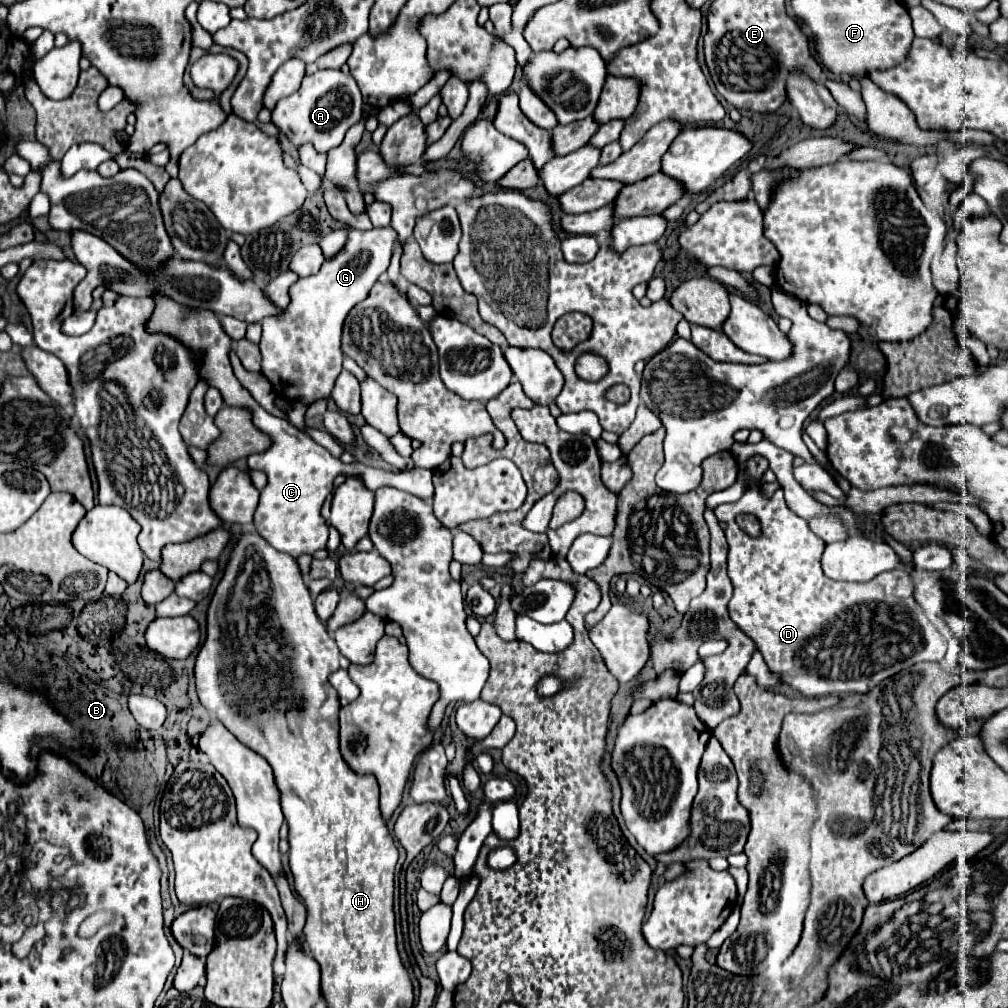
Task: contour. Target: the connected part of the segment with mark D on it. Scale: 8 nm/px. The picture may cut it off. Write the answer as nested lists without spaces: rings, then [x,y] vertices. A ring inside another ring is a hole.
[[[753,487],[739,501],[719,505],[715,515],[719,521],[727,523],[727,573],[735,589],[729,601],[729,617],[737,629],[753,639],[769,671],[777,673],[783,685],[789,685],[807,697],[867,693],[883,679],[893,677],[915,663],[943,659],[947,641],[915,603],[911,577],[903,569],[893,569],[867,583],[843,583],[829,579],[821,569],[825,543],[811,533],[805,519],[785,505],[781,489],[777,489],[771,499],[763,499],[759,487]],[[739,513],[759,519],[759,537],[751,537],[739,529],[735,521]]]

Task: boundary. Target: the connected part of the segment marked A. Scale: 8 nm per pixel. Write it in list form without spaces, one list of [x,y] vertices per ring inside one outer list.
[[[331,69],[317,71],[303,77],[299,91],[277,101],[275,109],[271,111],[271,121],[295,149],[301,143],[313,143],[315,151],[327,153],[329,149],[341,145],[341,139],[345,139],[349,127],[361,119],[361,101],[359,87],[351,75]]]

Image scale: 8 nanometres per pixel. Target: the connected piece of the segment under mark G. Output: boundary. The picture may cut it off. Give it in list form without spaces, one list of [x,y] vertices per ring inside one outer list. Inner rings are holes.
[[[393,227],[359,231],[351,229],[345,247],[331,259],[327,259],[317,275],[299,279],[289,289],[289,305],[279,315],[263,319],[263,337],[259,343],[263,363],[261,371],[289,401],[313,405],[321,399],[329,399],[333,383],[343,369],[341,329],[347,313],[353,305],[361,303],[373,283],[389,267],[393,243],[397,233]]]

